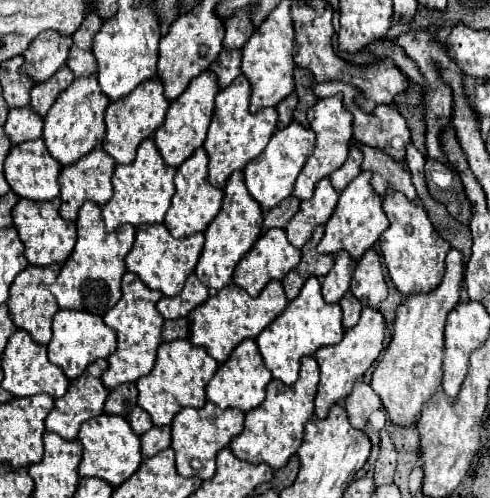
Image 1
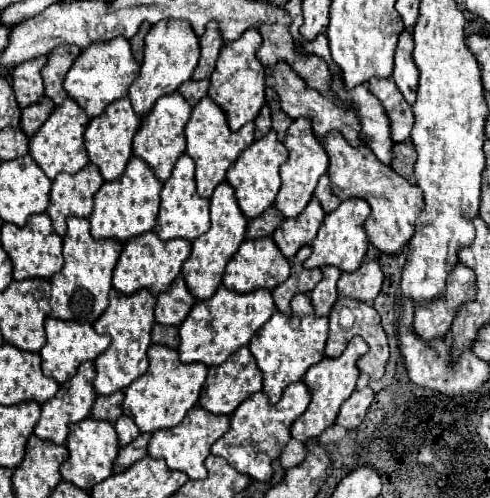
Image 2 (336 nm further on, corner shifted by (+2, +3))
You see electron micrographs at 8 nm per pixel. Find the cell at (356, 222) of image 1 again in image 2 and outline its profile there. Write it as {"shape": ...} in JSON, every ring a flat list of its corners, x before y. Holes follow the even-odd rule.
{"shape":[[347,199,343,201,335,211,325,215,325,221,319,227,317,237,311,243,313,253,309,259,303,263,305,269,313,267,325,267,325,265,335,265,341,271,355,271,363,263,363,257,367,253,367,233,363,229,365,219,369,217,369,205,363,199]]}

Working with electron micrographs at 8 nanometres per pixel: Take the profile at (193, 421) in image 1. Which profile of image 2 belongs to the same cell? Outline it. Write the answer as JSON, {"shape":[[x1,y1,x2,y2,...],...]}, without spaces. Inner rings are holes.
{"shape":[[195,405,193,409,187,411,185,419,177,427,153,433,153,437,149,441,149,455,153,459,155,457,165,459,169,469,179,469,189,479,205,479,207,477,205,459,209,455,209,449,221,435,227,433,227,429,229,429,229,417,227,415,215,415,215,413,209,413,203,407]]}

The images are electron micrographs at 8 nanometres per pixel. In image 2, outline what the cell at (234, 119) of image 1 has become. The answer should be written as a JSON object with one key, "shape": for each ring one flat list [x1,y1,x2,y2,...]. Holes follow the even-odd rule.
{"shape":[[201,99,193,111,191,111,191,119,185,125,185,153,195,161,195,181,197,181,197,193,203,199,209,199,213,189,225,181,225,173,227,167,233,165,233,161,239,157,241,151,245,151,251,143,253,143,253,133,255,133,255,125,247,123,245,127,241,127,239,131,229,131,227,127,227,119,221,111,221,107,217,107,217,103,213,103,211,99]]}

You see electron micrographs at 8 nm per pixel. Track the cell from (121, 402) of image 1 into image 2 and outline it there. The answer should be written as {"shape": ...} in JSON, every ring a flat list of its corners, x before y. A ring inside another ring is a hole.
{"shape":[[117,391,117,393,111,393,111,395,101,395,93,403,91,417,115,423,115,419,119,419,121,413,123,413,121,403,123,403,123,391]]}

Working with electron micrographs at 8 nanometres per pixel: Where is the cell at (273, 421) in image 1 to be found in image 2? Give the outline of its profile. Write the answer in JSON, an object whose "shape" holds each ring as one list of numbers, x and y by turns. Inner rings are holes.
{"shape":[[293,383,283,391,283,397,277,405,269,405,265,393,253,393,247,397,231,415,229,431,215,441,211,447,211,453,217,457,223,457,231,467,235,467,239,473,249,475,255,481,267,481,273,473,271,461,279,457,281,449,291,439,291,425,297,417,301,417,309,405,309,391,305,383]]}

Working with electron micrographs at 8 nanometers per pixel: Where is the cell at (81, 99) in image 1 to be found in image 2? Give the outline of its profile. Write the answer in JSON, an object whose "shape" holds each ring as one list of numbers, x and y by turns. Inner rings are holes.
{"shape":[[65,99,65,103,55,107,49,119,41,125,41,129,29,139,29,155,35,159,35,163,49,179,55,179,59,173,77,173,89,163,83,145,83,133,87,125,89,125,89,117,81,111,81,107,77,107,73,99]]}

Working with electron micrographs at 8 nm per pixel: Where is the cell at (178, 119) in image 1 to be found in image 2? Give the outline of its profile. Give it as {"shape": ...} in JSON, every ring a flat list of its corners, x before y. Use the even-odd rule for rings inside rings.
{"shape":[[173,93,173,95,161,97,155,103,153,111,149,111,141,119,141,127,139,127,139,131,135,133,135,139,133,139,133,155,143,159,153,169,153,175,159,181,165,181,171,175,175,161,185,153,183,129,185,129,185,123,189,121,189,115,191,115,189,103,185,103,185,99,181,99,181,95]]}

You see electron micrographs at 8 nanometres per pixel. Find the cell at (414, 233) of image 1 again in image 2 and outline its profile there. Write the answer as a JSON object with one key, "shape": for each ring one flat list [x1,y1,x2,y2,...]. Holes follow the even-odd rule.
{"shape":[[331,131,321,141,327,155,329,155,329,169,327,175,331,179,333,193,345,201,349,197,361,197,369,203,371,215,365,221,365,231,369,241,383,253,399,253,415,231,415,221,421,211,421,189,409,183,405,177,397,175,389,165,381,163,369,147,359,145,353,147,345,141,345,137,337,131]]}

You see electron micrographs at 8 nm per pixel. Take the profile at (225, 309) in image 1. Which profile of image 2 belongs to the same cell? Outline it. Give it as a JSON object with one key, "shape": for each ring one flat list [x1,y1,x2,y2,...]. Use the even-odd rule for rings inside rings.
{"shape":[[219,285,215,295,203,301,197,301,179,327,181,345,179,361,181,363,203,363,207,367,221,365,231,353,239,347,245,347,251,337,271,319,275,313,275,303,271,291,257,289,253,293,235,293,225,285]]}

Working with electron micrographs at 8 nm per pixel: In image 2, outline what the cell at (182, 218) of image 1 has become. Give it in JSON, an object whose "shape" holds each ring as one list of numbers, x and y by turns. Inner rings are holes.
{"shape":[[181,155,173,167,171,177,163,183,161,191,161,207,157,215,157,227,155,233,161,241,171,239,187,239,193,241,199,235,203,235,209,229,209,201,201,199,195,191,195,163,189,159,189,155]]}

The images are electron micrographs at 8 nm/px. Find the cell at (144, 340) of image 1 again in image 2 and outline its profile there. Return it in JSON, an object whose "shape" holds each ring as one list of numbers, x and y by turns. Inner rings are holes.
{"shape":[[115,289,109,293,109,305,105,313,93,323,97,333,111,337,111,345,95,359,95,393,109,395,123,391,129,383,147,371,147,349,151,345,151,327,155,323,155,297,149,291,137,291,133,295,119,295]]}

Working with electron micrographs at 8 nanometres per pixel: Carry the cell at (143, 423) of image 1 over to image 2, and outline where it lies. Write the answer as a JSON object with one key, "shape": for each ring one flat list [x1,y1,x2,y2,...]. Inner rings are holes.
{"shape":[[121,415,121,419,115,421,115,431,117,431,117,437,119,437,119,445,121,445,121,447,129,445,129,443,141,433,141,431,137,429,137,425,133,423,133,419,127,417,127,415]]}

